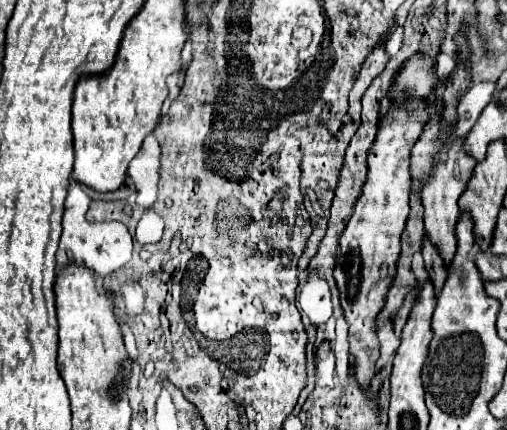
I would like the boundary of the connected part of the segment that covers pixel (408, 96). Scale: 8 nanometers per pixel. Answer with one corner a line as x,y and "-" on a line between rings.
418,53
404,63
404,69
398,73
396,83
390,89
394,105
382,115
376,141
368,155
368,179
364,183
360,199
356,201
354,215
350,217
340,237
340,259
334,269
334,279
340,289
344,317
350,325
348,341
350,353
354,357
354,377
370,399
376,395
370,387
370,381
378,373
376,361
380,357
376,317
386,303
388,289
396,275
396,263
400,257
400,235
410,213
410,149
418,141
426,123
428,115
422,99
432,93
434,83
436,79
432,61
428,61
426,55

